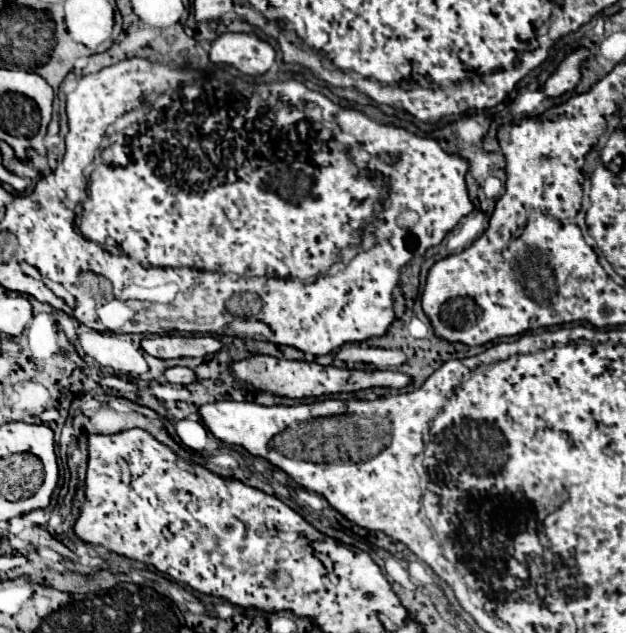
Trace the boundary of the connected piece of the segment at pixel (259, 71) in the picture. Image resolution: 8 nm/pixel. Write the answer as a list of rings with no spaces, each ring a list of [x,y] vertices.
[[[222,34],[212,42],[210,62],[230,64],[248,76],[262,76],[274,64],[274,48],[254,34]]]

